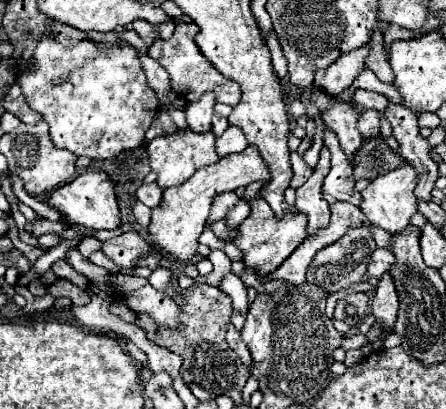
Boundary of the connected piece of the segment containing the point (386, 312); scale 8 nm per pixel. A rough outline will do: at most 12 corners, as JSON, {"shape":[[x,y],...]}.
{"shape":[[386,272],[372,298],[372,314],[392,332],[398,296]]}

